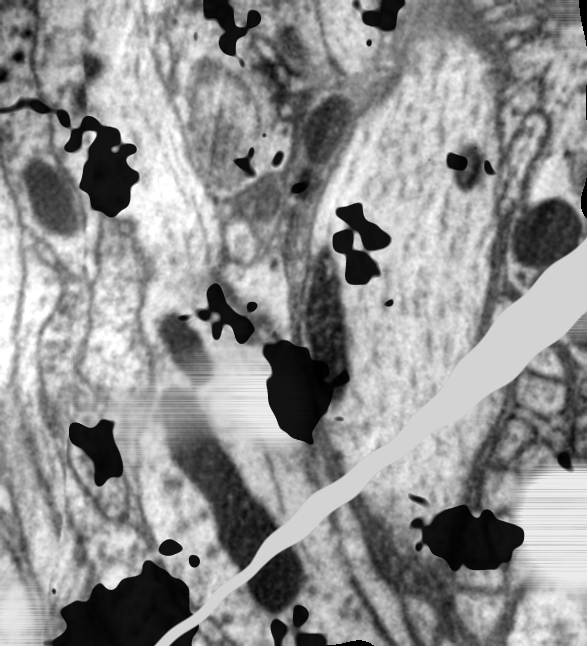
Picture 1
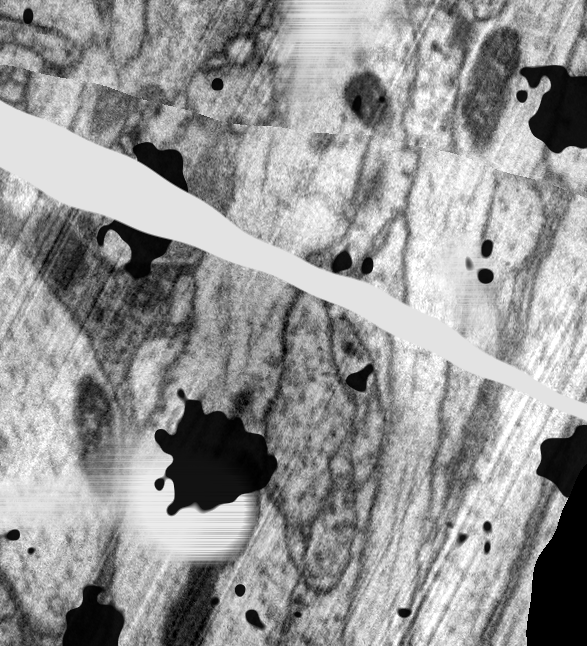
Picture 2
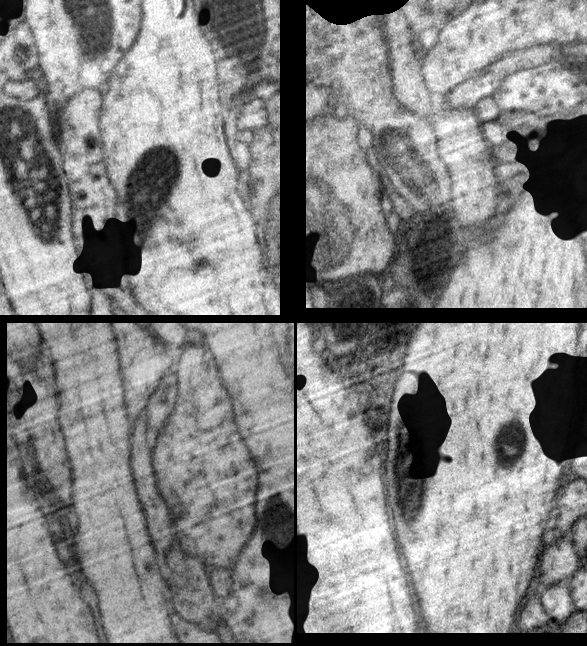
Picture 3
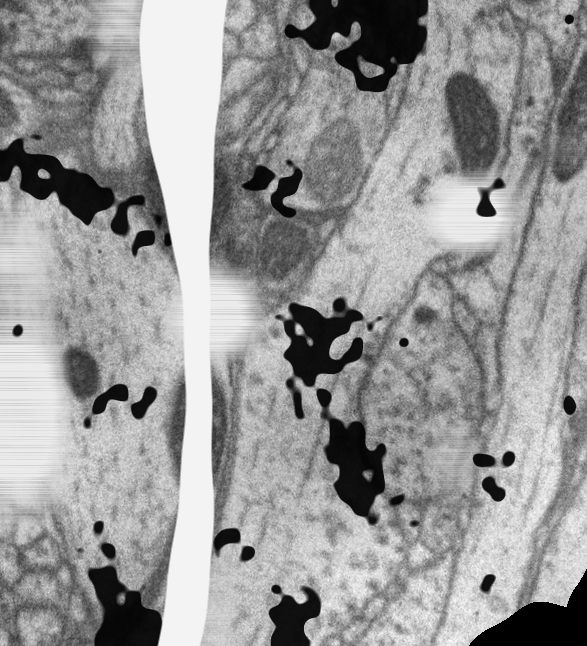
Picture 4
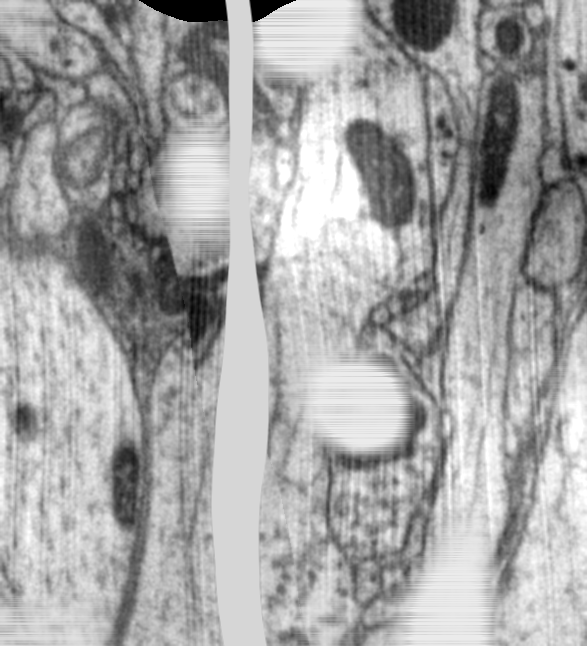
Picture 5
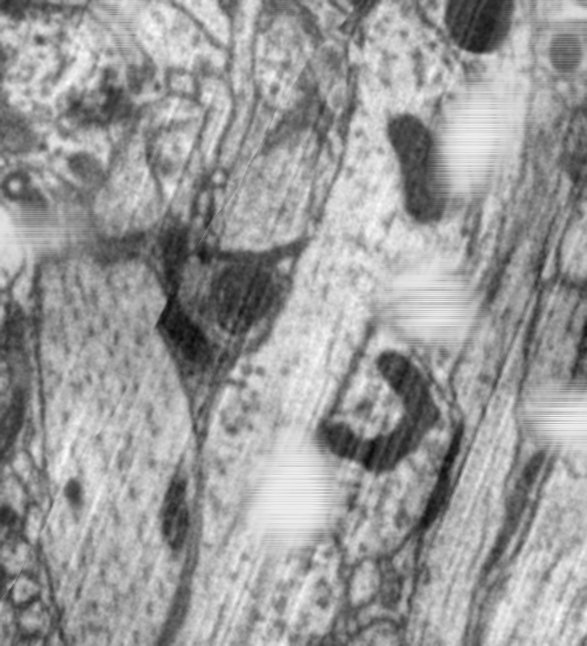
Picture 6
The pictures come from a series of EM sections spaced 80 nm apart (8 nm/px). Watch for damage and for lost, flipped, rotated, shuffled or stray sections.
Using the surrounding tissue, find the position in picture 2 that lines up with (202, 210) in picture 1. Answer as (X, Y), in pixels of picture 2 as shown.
(215, 269)

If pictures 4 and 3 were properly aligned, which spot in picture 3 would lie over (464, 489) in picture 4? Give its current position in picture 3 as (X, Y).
(167, 564)

